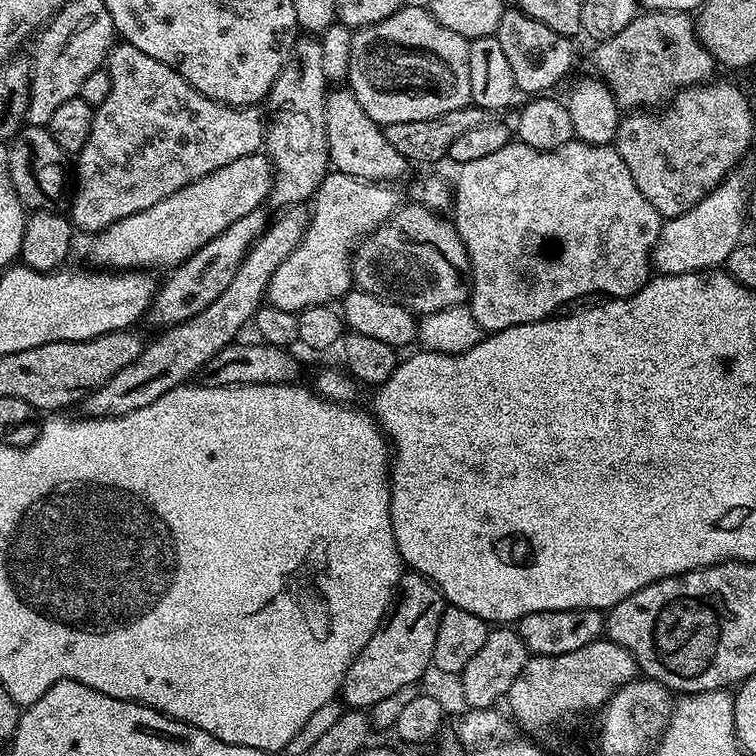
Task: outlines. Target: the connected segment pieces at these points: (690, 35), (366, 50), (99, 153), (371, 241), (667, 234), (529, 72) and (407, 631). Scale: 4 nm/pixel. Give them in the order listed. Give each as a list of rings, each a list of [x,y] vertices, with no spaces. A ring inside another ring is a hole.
[[[641,11],[630,22],[630,26],[626,26],[626,30],[622,30],[622,34],[614,34],[614,38],[599,41],[595,48],[596,68],[600,71],[597,72],[599,79],[608,85],[614,94],[617,105],[624,110],[655,109],[665,103],[663,100],[671,92],[673,95],[679,93],[682,88],[705,83],[713,75],[713,73],[711,74],[712,68],[714,69],[712,55],[702,46],[700,37],[696,35],[693,17],[686,12]]]
[[[427,7],[399,8],[390,14],[390,18],[382,18],[382,22],[353,31],[347,87],[362,110],[366,110],[372,121],[381,126],[438,118],[438,114],[450,114],[450,110],[467,108],[472,104],[469,43],[469,40],[462,38],[462,34],[454,34],[454,30],[446,30],[446,26],[441,26],[429,14]]]
[[[127,42],[117,43],[113,47],[108,54],[106,67],[112,83],[110,94],[106,94],[106,102],[95,105],[92,129],[88,135],[88,141],[86,146],[82,146],[82,150],[75,157],[76,193],[72,196],[70,219],[79,231],[81,228],[82,231],[88,232],[87,234],[103,232],[114,222],[118,222],[122,218],[130,218],[130,214],[138,214],[142,210],[154,206],[156,202],[162,202],[162,198],[170,198],[170,194],[182,190],[188,184],[198,182],[206,174],[222,170],[222,166],[230,166],[230,162],[234,162],[238,158],[254,156],[261,151],[266,131],[266,120],[259,107],[229,108],[226,104],[218,104],[215,100],[206,98],[194,86],[190,86],[186,82],[186,78],[182,78],[182,74],[178,74],[170,66],[158,62],[158,58],[150,58],[150,54],[142,54],[142,50],[138,50],[133,44]]]
[[[405,203],[397,208],[395,214],[387,220],[385,224],[381,224],[371,236],[363,241],[363,244],[355,251],[354,261],[352,263],[352,279],[355,287],[361,292],[369,292],[374,294],[380,300],[389,300],[395,304],[400,304],[403,308],[409,308],[413,314],[423,314],[426,312],[437,312],[438,310],[446,310],[447,308],[461,307],[469,299],[470,296],[470,269],[468,266],[468,252],[464,248],[464,243],[459,233],[456,232],[455,223],[451,219],[443,220],[443,215],[437,214],[433,209],[419,203]]]
[[[733,171],[721,180],[717,188],[712,189],[707,196],[699,200],[694,207],[686,210],[681,216],[673,216],[665,219],[660,225],[658,242],[652,247],[650,264],[659,275],[673,276],[674,274],[686,274],[687,272],[702,272],[716,270],[727,265],[730,254],[741,243],[746,225],[746,213],[748,210],[748,189],[750,181],[740,173]]]
[[[515,6],[504,11],[495,35],[510,61],[510,70],[514,70],[514,82],[521,93],[547,93],[572,68],[573,41],[550,30],[550,26],[530,18]]]
[[[408,570],[396,583],[390,611],[385,615],[379,630],[362,646],[362,654],[354,658],[344,679],[342,700],[349,709],[371,710],[382,698],[402,690],[402,686],[420,684],[424,671],[432,668],[434,638],[438,638],[438,622],[446,607],[440,589],[426,577]]]

